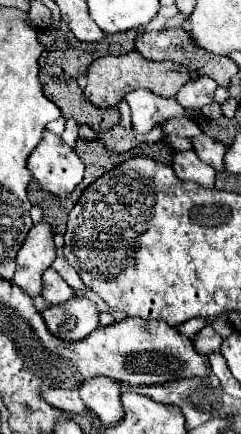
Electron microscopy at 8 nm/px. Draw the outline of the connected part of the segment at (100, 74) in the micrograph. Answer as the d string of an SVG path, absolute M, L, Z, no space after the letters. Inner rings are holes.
M132 51L126 55L106 55L94 61L88 67L88 85L84 89L84 95L94 105L118 105L118 101L122 101L126 93L140 87L150 89L152 93L162 97L174 97L178 89L186 85L186 81L190 81L190 73L186 67L176 65L172 61L150 61L142 57L138 51ZM172 67L178 67L178 71L174 71Z

